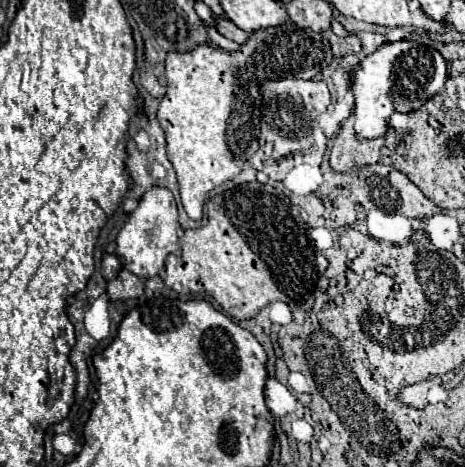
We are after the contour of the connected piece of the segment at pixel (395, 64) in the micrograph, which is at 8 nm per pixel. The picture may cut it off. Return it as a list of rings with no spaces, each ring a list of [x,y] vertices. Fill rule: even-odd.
[[[398,41],[398,43],[384,43],[382,47],[378,47],[372,55],[368,55],[358,69],[352,75],[352,91],[354,91],[354,131],[360,139],[374,139],[380,137],[388,131],[388,119],[394,111],[400,113],[408,113],[418,109],[428,97],[436,95],[444,81],[448,79],[448,61],[434,49],[434,47],[426,47],[422,43],[416,41]]]

